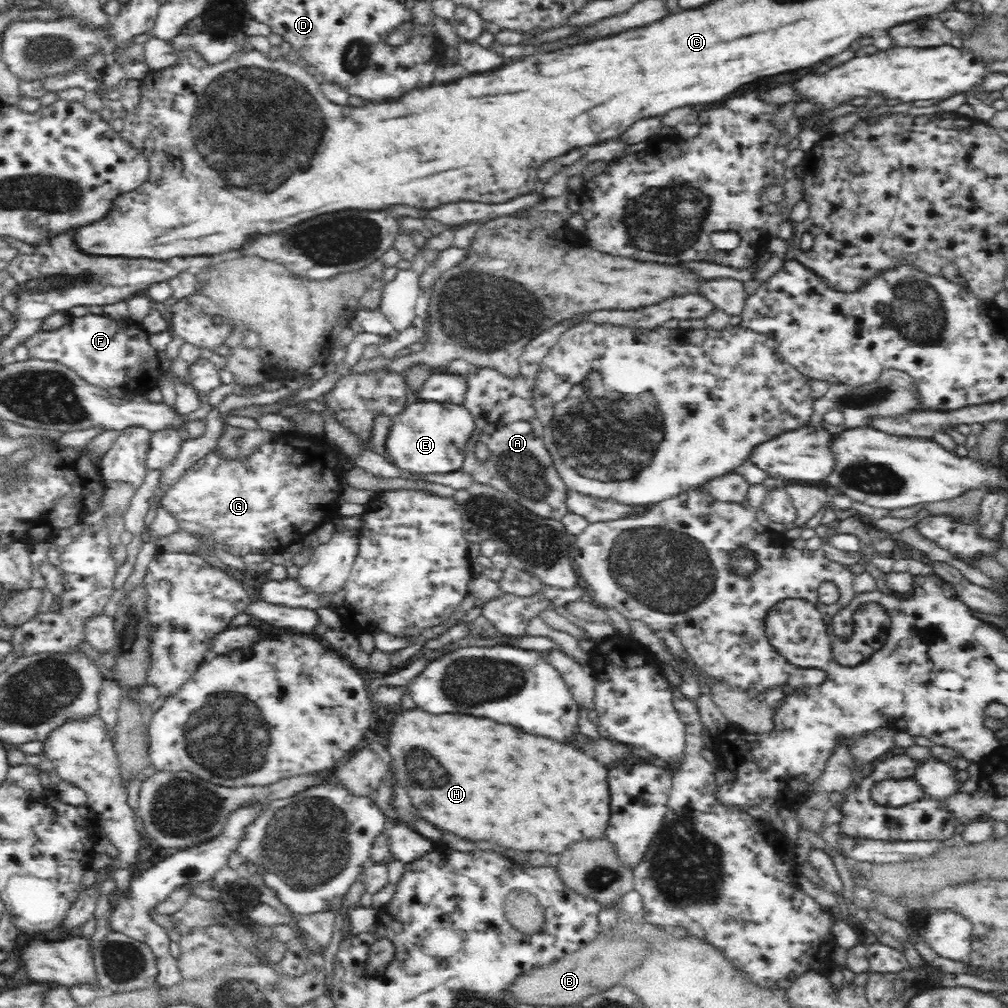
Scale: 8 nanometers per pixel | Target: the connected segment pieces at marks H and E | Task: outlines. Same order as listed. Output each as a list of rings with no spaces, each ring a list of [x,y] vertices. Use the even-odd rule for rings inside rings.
[[[415,705],[394,714],[388,728],[388,754],[402,768],[402,788],[410,796],[416,814],[441,831],[470,840],[490,840],[522,852],[544,848],[561,853],[578,838],[606,836],[610,820],[608,767],[588,758],[574,744],[568,746],[544,736],[532,736],[518,726],[494,722],[484,716],[460,712],[432,714]],[[418,772],[438,772],[438,780],[418,780]]]
[[[420,401],[406,406],[402,414],[391,416],[392,426],[386,438],[386,458],[394,466],[402,470],[415,472],[418,474],[442,474],[461,470],[463,460],[465,459],[465,450],[467,438],[471,435],[475,427],[474,418],[462,406],[454,404],[440,404],[434,401]]]

